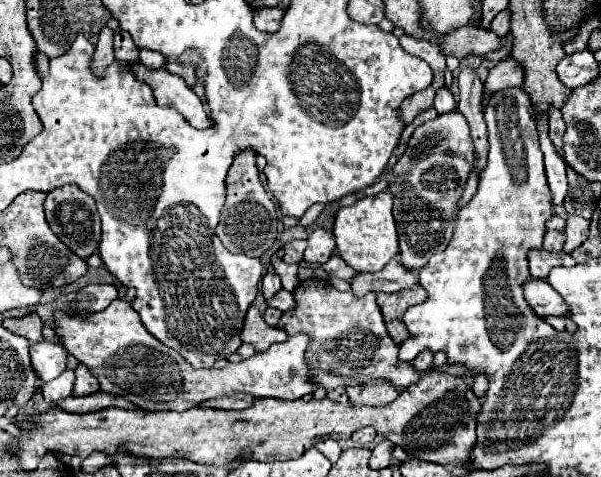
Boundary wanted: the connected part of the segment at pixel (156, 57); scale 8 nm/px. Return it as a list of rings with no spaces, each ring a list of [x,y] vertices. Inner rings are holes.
[[[140,50],[140,62],[146,68],[162,68],[166,64],[164,56],[158,52],[150,52],[150,50]]]

